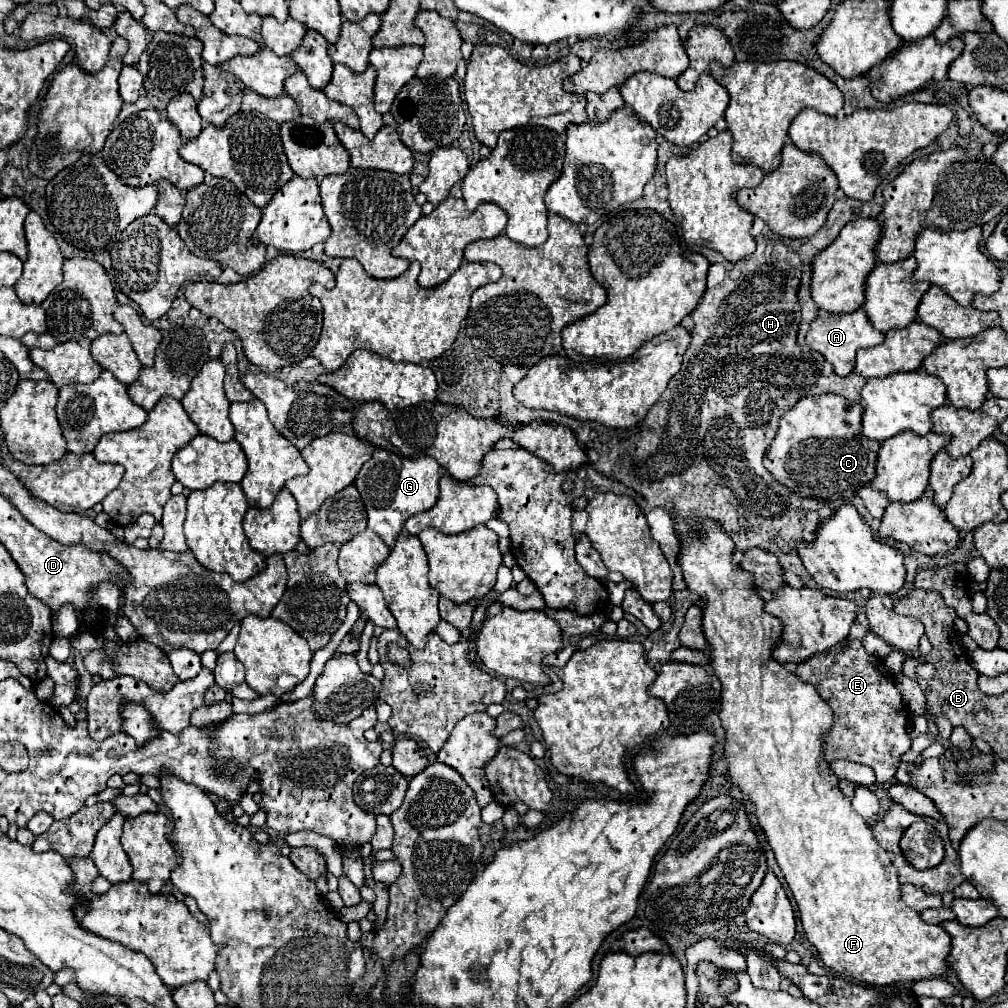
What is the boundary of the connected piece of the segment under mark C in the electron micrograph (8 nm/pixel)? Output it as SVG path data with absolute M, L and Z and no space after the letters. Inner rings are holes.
M815 395L799 399L779 423L779 431L765 451L767 471L795 495L809 495L809 479L819 481L819 499L833 499L827 503L831 511L855 497L855 491L867 485L875 475L875 461L879 443L861 433L863 407L855 401L847 401L841 395ZM827 447L827 453L825 449ZM809 477L809 479L807 479ZM827 487L827 489L825 489Z

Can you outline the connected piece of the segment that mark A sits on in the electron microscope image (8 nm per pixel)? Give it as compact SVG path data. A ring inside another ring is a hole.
M857 309L853 313L841 313L841 315L819 311L819 315L815 317L815 321L811 323L811 327L807 331L805 341L807 341L807 345L811 349L819 351L825 357L825 361L829 361L833 365L833 371L839 377L845 377L855 367L855 353L857 353L857 349L879 345L883 341L883 333L879 333L877 329L871 327L871 323L869 323L869 319L867 319L863 309Z

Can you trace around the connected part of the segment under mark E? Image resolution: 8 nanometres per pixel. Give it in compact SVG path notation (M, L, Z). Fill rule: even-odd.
M851 639L841 651L817 653L797 667L797 677L813 685L819 695L831 705L835 723L825 735L827 763L847 759L871 767L877 783L887 783L895 777L901 755L909 751L911 739L907 735L907 709L901 693L895 687L893 675L885 669L883 661L869 655L863 641Z

